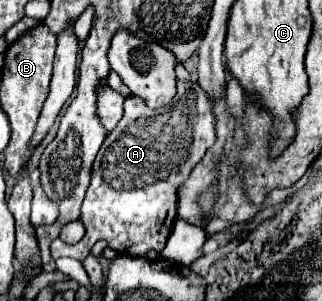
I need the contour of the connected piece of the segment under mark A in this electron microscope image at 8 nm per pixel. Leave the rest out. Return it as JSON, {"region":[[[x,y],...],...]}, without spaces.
{"region":[[[198,79],[178,81],[178,93],[166,107],[160,109],[148,109],[140,97],[126,97],[124,117],[120,119],[116,129],[106,135],[100,153],[96,155],[92,165],[92,181],[80,209],[80,221],[86,227],[86,235],[76,245],[66,245],[60,239],[52,241],[52,257],[72,257],[84,261],[94,243],[102,239],[108,243],[110,249],[114,249],[120,255],[142,257],[148,249],[162,251],[178,217],[176,189],[188,179],[194,165],[204,157],[204,153],[214,145],[214,141],[216,117],[212,113],[212,99],[208,97],[208,93],[204,93],[204,89],[200,89]]]}

